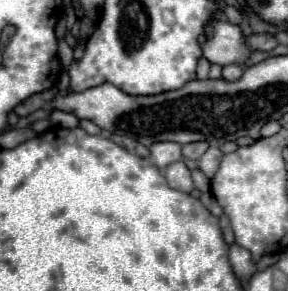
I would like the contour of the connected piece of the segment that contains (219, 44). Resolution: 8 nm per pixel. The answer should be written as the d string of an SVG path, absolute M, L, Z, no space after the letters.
M211 20L213 34L209 38L201 36L199 44L203 50L203 56L211 64L227 66L227 64L243 64L249 58L249 48L245 46L241 28L225 22L225 20Z

